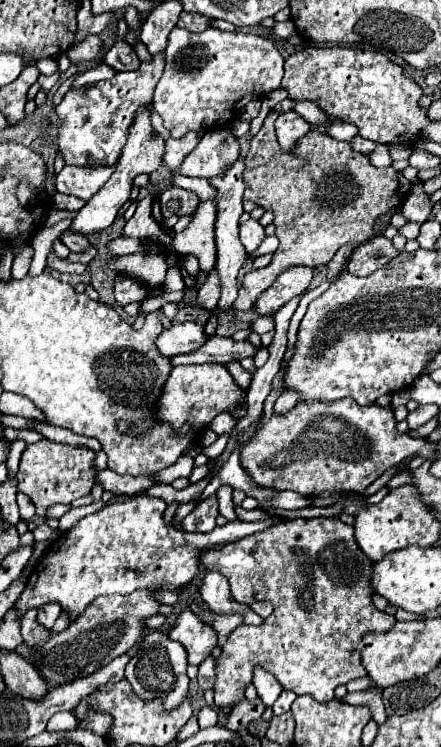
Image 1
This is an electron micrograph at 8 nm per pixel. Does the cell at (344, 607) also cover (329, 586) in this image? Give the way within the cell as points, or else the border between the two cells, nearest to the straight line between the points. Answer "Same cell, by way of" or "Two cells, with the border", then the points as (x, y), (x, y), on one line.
Same cell, by way of (333, 600)

